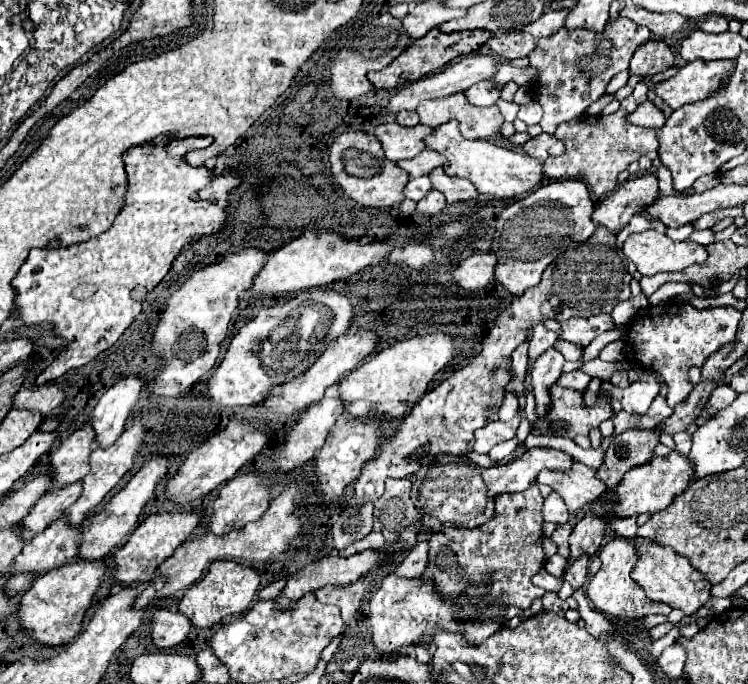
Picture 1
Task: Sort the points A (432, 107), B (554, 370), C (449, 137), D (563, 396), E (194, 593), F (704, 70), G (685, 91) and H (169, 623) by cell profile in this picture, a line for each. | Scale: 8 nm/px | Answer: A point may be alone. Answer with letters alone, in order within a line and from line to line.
A
B
C
D
E
F G
H

